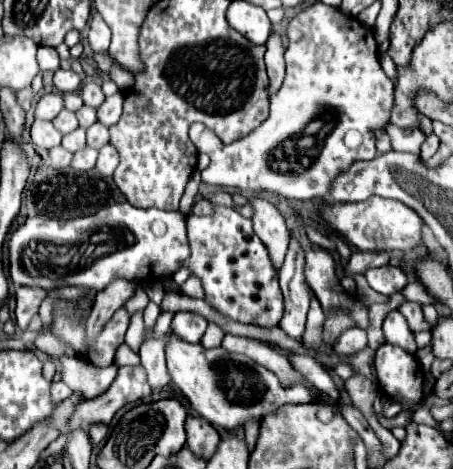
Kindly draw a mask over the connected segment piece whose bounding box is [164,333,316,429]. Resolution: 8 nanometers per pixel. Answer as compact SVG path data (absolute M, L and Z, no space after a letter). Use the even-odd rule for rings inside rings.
M168 333L164 353L172 383L186 395L192 409L196 409L206 421L222 429L234 429L254 417L262 419L286 403L316 401L310 397L304 385L284 389L272 371L256 365L252 359L240 353L228 353L222 347L206 349L200 343L192 345L188 341L182 341L174 333Z

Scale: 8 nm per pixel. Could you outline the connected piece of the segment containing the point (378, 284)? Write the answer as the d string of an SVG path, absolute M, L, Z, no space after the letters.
M394 265L368 269L368 273L364 273L364 277L374 291L378 291L386 297L402 291L408 285L408 279L406 279L404 271L400 267L394 267Z

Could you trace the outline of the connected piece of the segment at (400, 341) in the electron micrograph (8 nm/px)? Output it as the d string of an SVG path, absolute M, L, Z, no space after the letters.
M392 311L384 319L382 329L384 329L386 341L390 341L392 345L398 345L402 349L406 349L408 353L416 353L414 333L408 329L408 323L404 321L404 315L400 315L400 311Z

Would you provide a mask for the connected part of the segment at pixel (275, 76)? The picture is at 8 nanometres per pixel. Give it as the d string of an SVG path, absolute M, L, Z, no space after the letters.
M270 35L268 43L266 43L266 69L268 69L268 79L270 79L270 87L268 87L268 97L276 95L276 91L282 85L284 79L284 49L280 43L278 35Z

